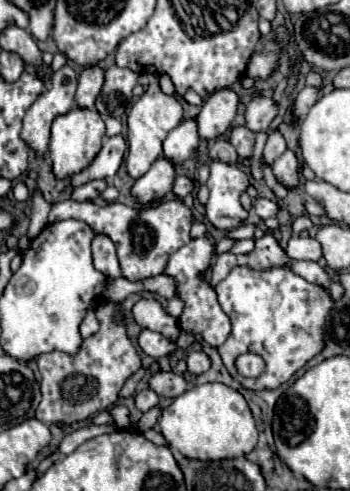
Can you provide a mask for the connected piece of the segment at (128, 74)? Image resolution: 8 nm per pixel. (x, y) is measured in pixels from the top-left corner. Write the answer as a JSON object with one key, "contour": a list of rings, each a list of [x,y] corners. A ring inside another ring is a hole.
{"contour":[[[111,66],[105,72],[105,84],[103,90],[95,102],[97,112],[107,118],[121,118],[131,102],[131,90],[137,84],[137,74],[129,68],[119,68],[119,66]]]}

